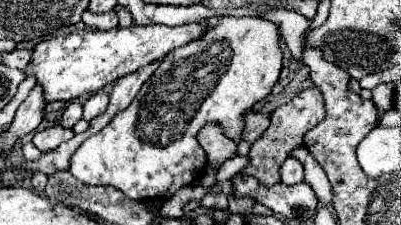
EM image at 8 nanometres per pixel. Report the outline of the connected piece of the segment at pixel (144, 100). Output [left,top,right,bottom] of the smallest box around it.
[69,17,283,201]

